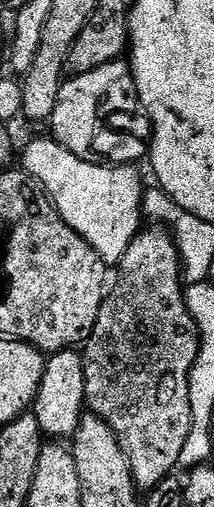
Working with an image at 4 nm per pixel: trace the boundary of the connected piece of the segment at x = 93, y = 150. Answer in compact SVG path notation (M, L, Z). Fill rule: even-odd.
M120 59L105 63L105 67L97 67L80 77L71 77L64 80L61 91L57 95L57 107L53 111L49 122L50 132L54 140L60 141L65 148L73 151L81 159L85 159L94 165L135 165L139 160L146 158L149 153L149 145L135 133L118 133L119 117L131 117L140 112L139 92L135 86L135 80L131 74L130 64Z

